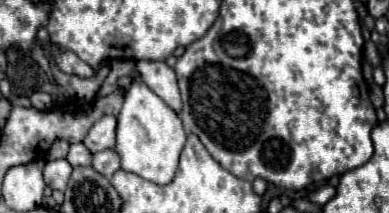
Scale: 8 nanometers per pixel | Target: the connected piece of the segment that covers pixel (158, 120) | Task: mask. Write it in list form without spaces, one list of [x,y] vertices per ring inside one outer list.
[[[142,80],[132,82],[124,96],[116,126],[114,150],[120,156],[120,168],[160,186],[170,184],[178,168],[178,158],[184,148],[184,140],[186,134],[180,116],[172,112]]]

